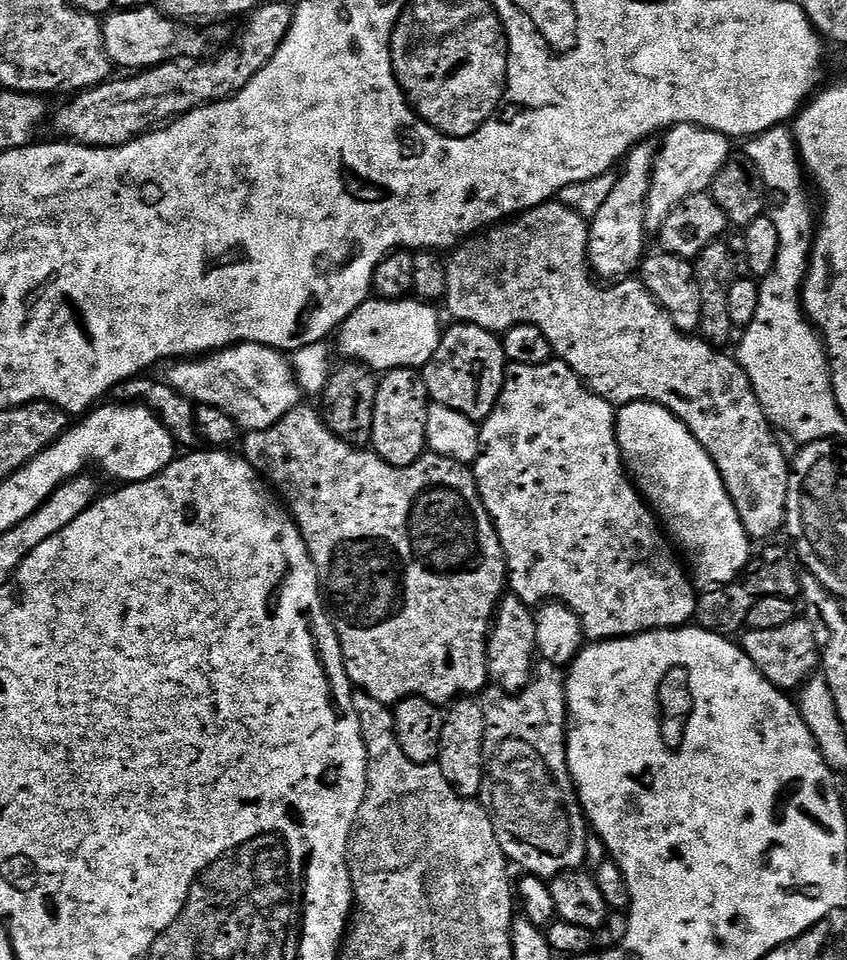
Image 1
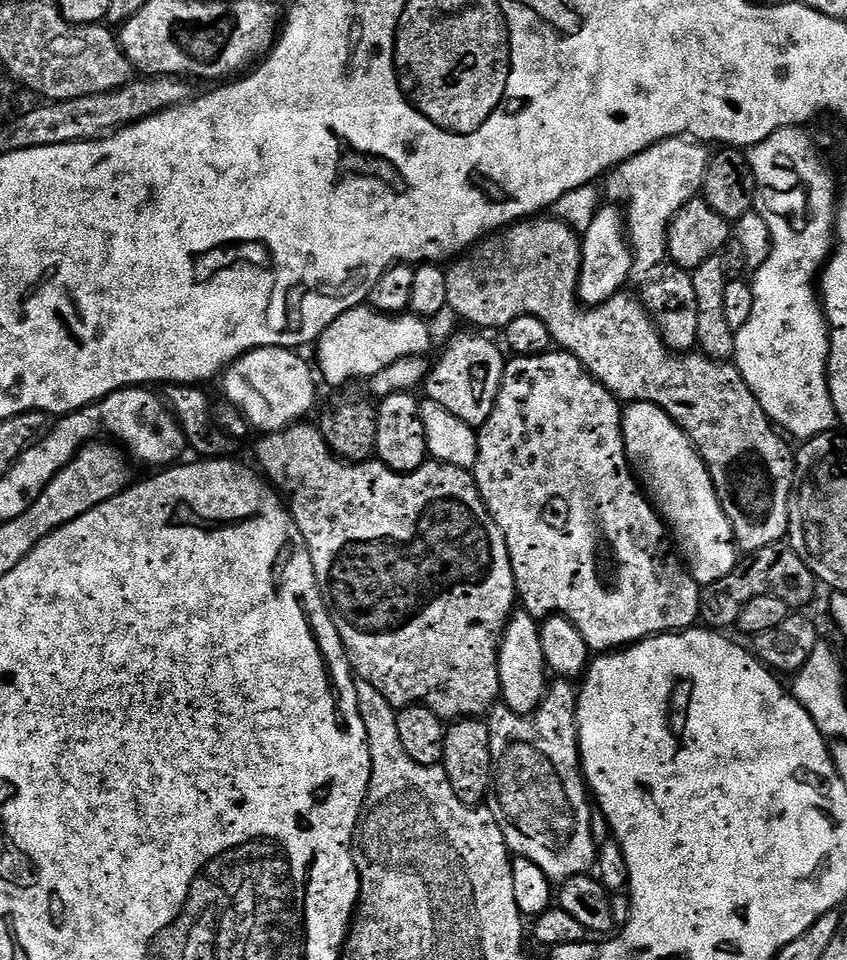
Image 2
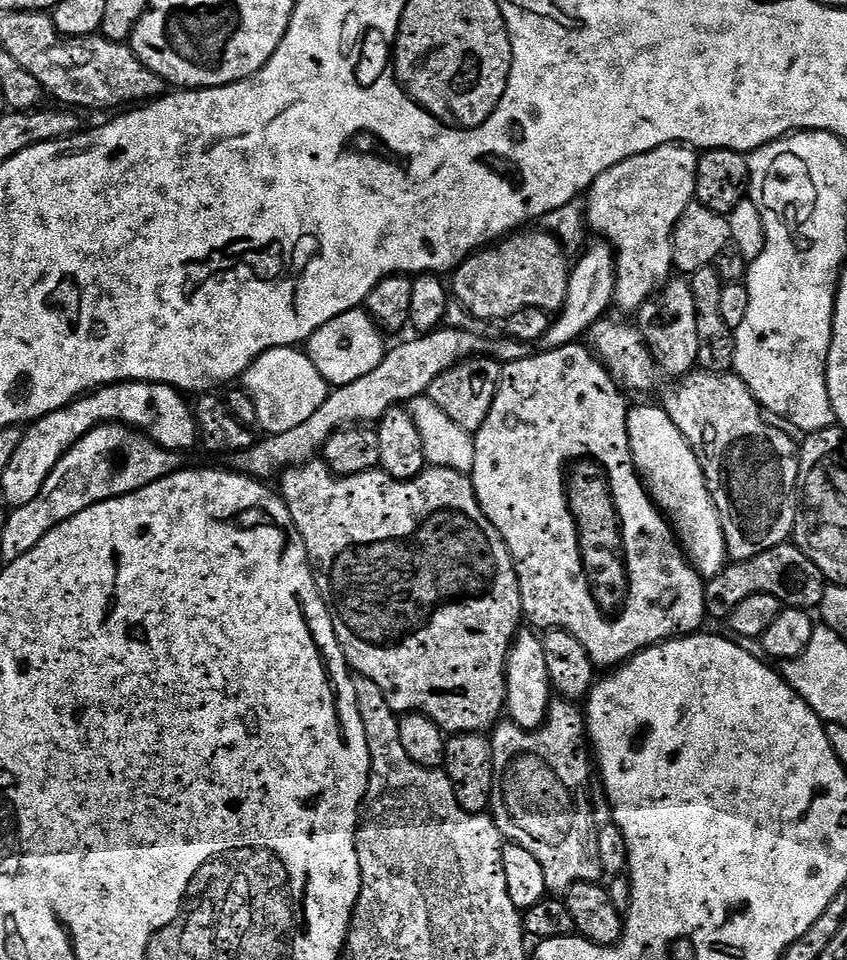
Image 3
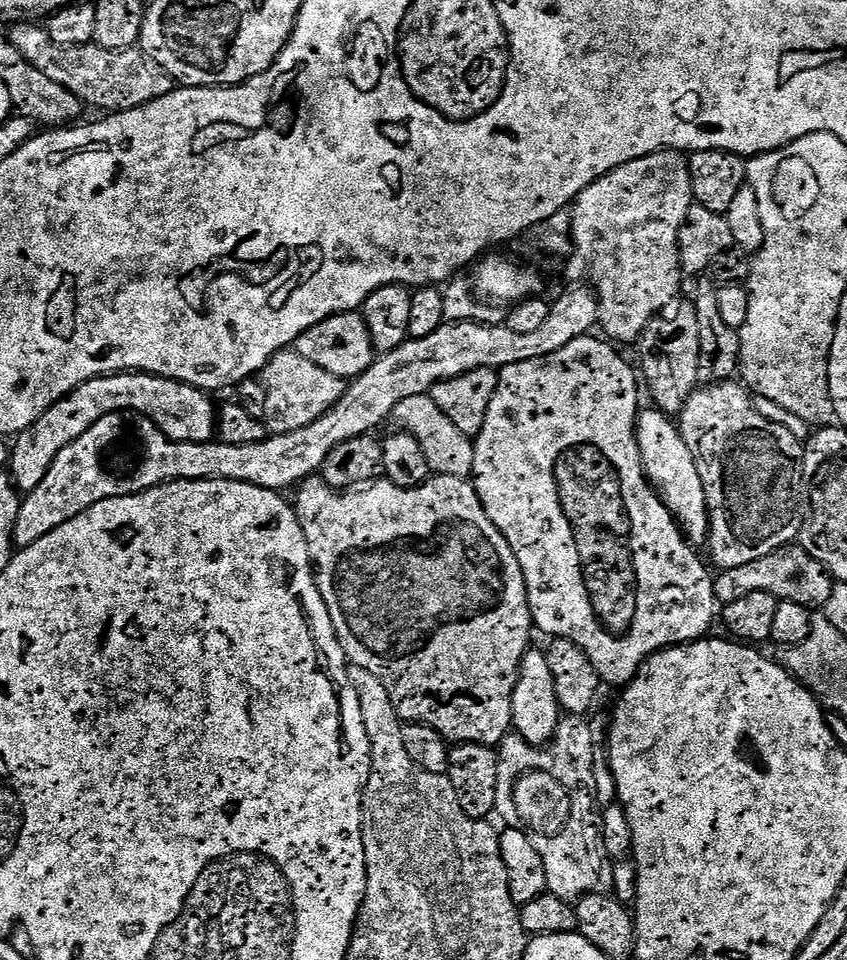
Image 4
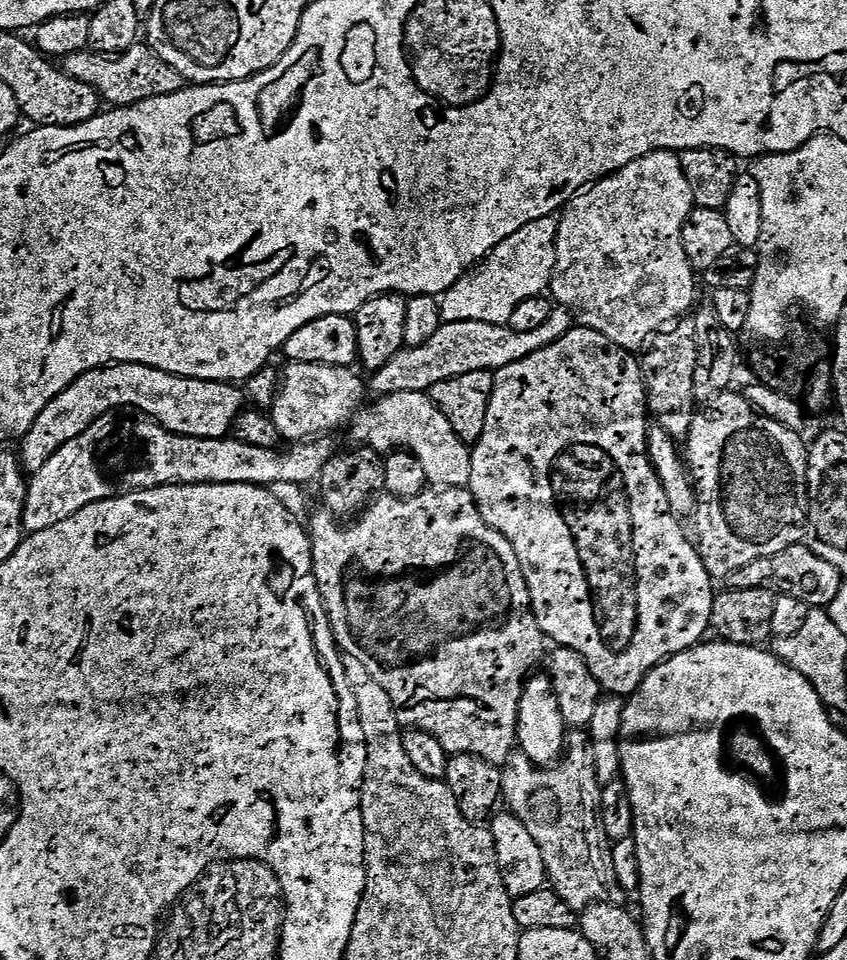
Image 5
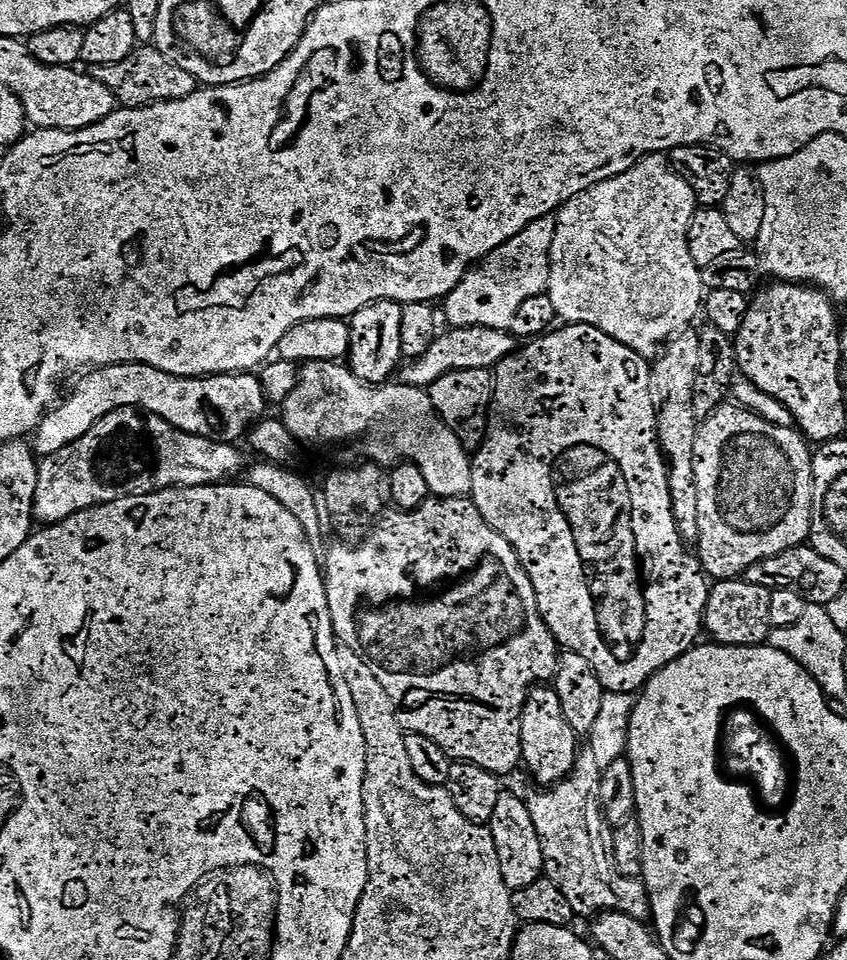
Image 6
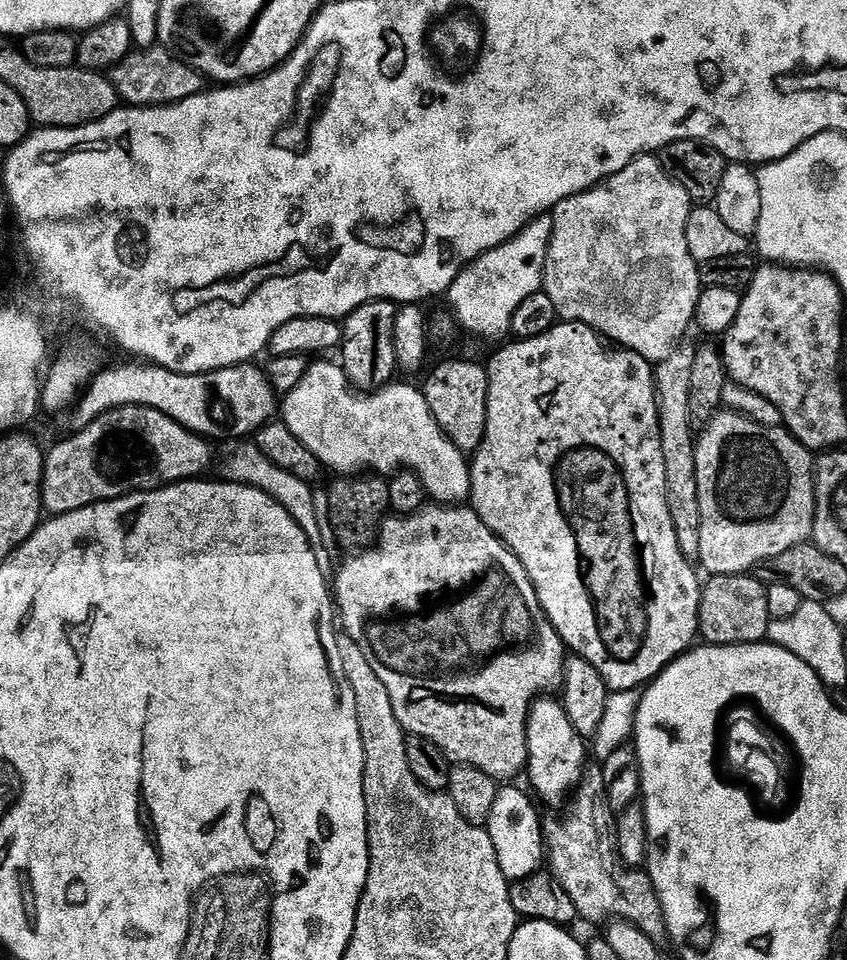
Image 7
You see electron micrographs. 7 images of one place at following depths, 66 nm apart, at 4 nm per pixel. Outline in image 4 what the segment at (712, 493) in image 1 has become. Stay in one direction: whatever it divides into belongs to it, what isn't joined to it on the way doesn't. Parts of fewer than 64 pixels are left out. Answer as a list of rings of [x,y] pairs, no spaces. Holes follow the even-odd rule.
[[[659,410],[641,411],[636,417],[636,441],[642,458],[644,474],[648,477],[660,501],[676,520],[684,534],[684,539],[693,546],[704,546],[708,542],[708,507],[702,490],[702,480],[698,478],[698,468],[679,427]]]

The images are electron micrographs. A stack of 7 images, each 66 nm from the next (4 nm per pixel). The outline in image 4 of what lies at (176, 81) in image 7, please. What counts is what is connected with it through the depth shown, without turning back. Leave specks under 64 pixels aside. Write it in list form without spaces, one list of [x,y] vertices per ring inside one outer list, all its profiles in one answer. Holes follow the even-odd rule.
[[[16,24],[10,28],[12,44],[46,78],[58,82],[58,86],[66,86],[70,94],[74,94],[89,109],[101,108],[101,113],[111,114],[134,110],[138,106],[146,106],[158,98],[166,98],[174,90],[174,81],[158,62],[154,62],[139,47],[126,50],[102,50],[97,44],[83,44],[60,48],[48,37],[43,27],[35,28],[32,24]]]

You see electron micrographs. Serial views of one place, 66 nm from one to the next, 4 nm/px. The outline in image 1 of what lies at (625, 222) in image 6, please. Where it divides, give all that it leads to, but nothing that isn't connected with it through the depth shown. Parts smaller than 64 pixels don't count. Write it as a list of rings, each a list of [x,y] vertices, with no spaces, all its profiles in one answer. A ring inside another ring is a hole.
[[[679,124],[669,128],[664,138],[664,145],[659,145],[652,162],[652,181],[646,206],[646,226],[652,234],[659,233],[662,222],[670,218],[670,210],[674,210],[678,202],[690,194],[708,192],[714,178],[718,178],[718,170],[726,166],[729,156],[734,152],[733,141],[729,137],[697,124]]]

